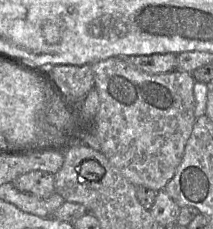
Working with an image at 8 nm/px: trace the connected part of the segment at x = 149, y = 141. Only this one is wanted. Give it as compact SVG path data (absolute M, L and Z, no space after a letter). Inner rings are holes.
M110 57L108 59L95 62L90 66L94 74L95 83L93 89L98 94L99 108L98 112L94 116L94 120L89 126L87 136L95 136L100 144L100 152L103 153L110 164L134 186L143 186L152 189L155 192L165 189L165 186L173 178L177 167L182 161L186 143L192 133L194 124L197 119L195 116L196 100L194 95L194 84L196 80L193 78L192 74L180 70L174 70L163 74L149 74L133 68L121 57Z

